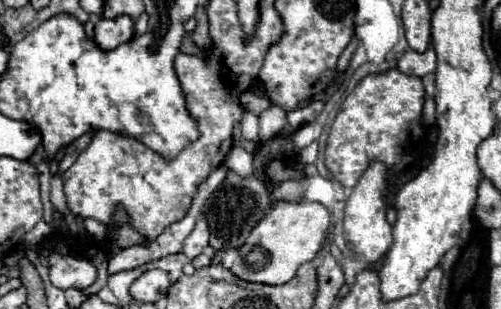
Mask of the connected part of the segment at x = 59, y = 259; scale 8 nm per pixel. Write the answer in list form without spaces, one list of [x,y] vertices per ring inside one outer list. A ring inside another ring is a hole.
[[[52,250],[48,264],[50,264],[50,282],[58,290],[68,290],[68,288],[82,290],[96,280],[96,268],[88,258],[60,254],[58,250]]]

